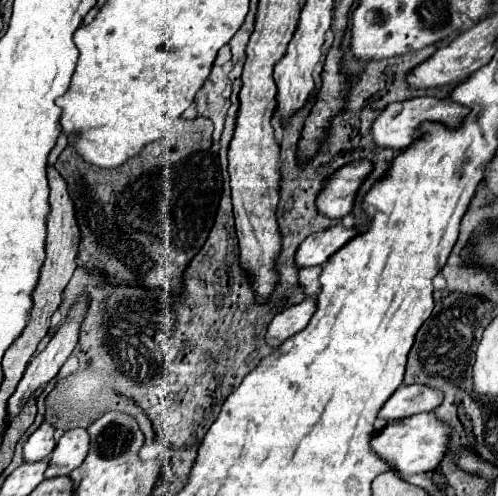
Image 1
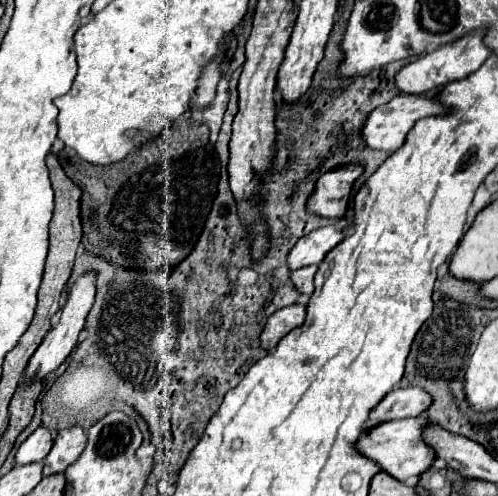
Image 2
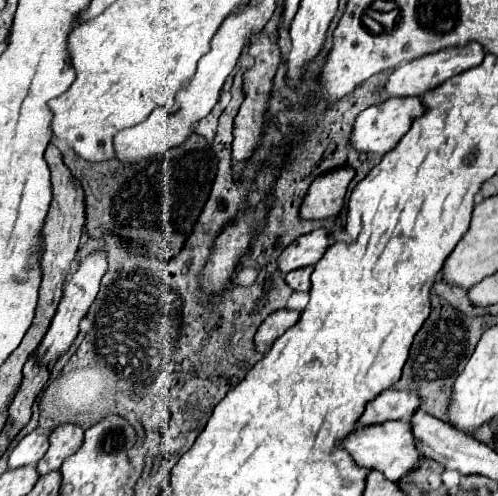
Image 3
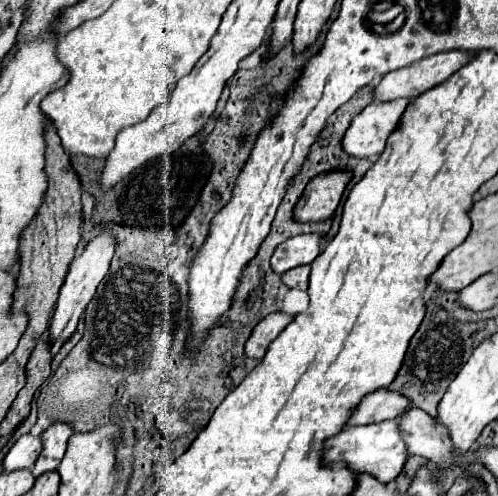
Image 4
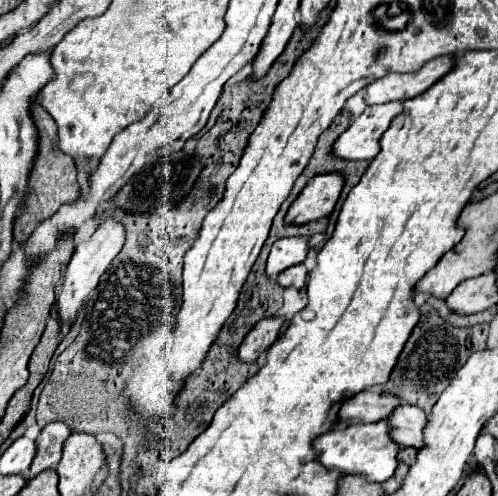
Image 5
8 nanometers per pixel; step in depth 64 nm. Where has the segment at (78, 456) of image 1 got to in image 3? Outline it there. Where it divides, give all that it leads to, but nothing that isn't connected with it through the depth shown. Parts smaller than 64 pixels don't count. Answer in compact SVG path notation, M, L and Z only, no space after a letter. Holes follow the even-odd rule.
M62 424L50 434L50 448L38 462L38 472L48 474L60 470L62 462L72 456L84 442L84 430L76 424Z

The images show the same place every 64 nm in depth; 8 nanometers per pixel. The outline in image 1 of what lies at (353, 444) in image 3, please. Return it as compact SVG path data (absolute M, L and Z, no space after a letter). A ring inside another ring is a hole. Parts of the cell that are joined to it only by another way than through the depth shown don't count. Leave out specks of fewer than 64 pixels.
M424 412L410 418L388 422L386 428L372 438L372 448L380 456L384 456L402 476L412 476L436 470L448 452L448 442L450 442L448 424L440 422L434 412Z

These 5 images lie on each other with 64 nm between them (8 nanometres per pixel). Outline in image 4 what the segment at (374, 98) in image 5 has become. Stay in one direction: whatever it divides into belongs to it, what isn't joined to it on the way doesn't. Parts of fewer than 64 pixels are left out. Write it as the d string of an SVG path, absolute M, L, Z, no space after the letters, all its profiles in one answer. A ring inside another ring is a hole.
M448 50L448 52L428 56L416 64L408 64L406 68L394 70L380 80L380 84L376 86L376 98L384 102L396 98L414 100L426 90L442 84L464 64L468 64L474 56L476 52Z

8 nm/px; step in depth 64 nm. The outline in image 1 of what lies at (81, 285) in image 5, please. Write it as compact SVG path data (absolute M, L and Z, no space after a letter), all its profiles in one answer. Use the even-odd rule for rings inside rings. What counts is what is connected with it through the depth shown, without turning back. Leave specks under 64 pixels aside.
M86 296L78 298L78 302L76 302L76 304L72 306L72 310L70 310L70 316L68 316L66 324L46 342L44 350L42 350L42 352L32 360L32 364L26 368L22 380L20 380L18 386L16 386L16 392L14 392L14 394L10 396L10 400L8 400L8 408L6 408L8 416L6 416L6 422L10 422L16 414L20 414L20 410L22 410L22 406L28 402L28 398L38 396L38 394L46 388L46 384L58 374L58 370L62 368L62 364L68 360L68 356L72 354L72 350L74 350L76 344L78 344L78 326L80 326L80 320L82 320L84 314L86 314L86 308L88 308L88 298L86 298Z

